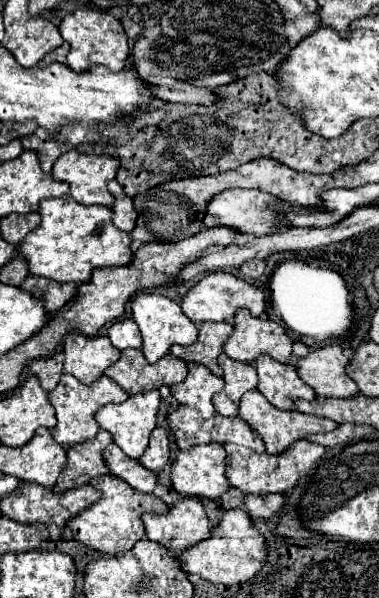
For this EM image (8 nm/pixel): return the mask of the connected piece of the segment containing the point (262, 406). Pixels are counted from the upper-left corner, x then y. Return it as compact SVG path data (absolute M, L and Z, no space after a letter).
M251 391L251 393L243 395L243 401L239 403L239 417L261 435L261 439L265 441L267 453L271 453L271 455L279 455L279 453L287 451L295 441L305 439L307 435L333 431L337 427L337 423L331 419L319 419L315 415L303 415L299 411L279 411L271 403L267 403L267 399L259 391Z

